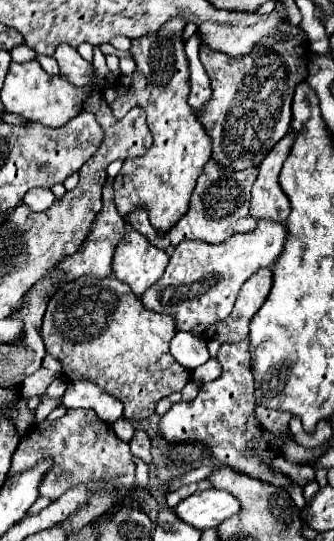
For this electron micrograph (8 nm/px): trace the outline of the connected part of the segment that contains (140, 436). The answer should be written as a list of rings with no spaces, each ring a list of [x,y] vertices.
[[[136,431],[136,433],[134,433],[134,437],[132,437],[132,441],[130,441],[130,451],[132,451],[136,457],[144,459],[146,463],[152,461],[152,457],[150,457],[150,437],[148,437],[146,431]]]

